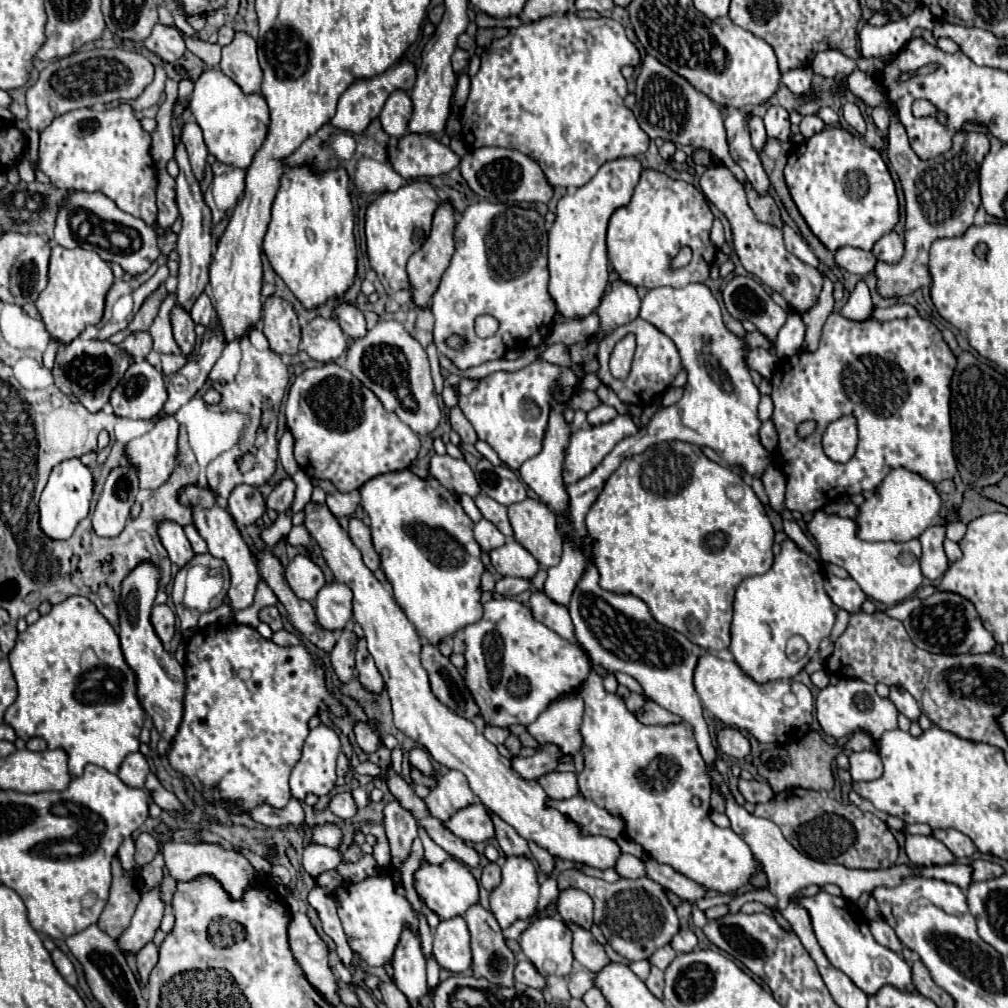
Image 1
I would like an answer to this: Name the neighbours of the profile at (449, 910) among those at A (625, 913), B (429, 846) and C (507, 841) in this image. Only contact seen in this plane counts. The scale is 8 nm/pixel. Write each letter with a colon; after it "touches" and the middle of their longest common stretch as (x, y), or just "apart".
A: apart
B: touches (438, 864)
C: apart

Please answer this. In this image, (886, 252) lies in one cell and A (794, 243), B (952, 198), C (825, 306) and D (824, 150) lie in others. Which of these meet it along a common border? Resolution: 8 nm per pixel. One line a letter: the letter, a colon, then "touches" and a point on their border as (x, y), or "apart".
A: apart
B: touches (899, 259)
C: apart
D: touches (880, 238)

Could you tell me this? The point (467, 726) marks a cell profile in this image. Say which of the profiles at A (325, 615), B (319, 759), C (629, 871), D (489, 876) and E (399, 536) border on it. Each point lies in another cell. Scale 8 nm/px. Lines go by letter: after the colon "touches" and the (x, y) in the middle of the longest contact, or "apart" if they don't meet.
A: touches (352, 593)
B: apart
C: touches (616, 861)
D: apart
E: touches (405, 615)

